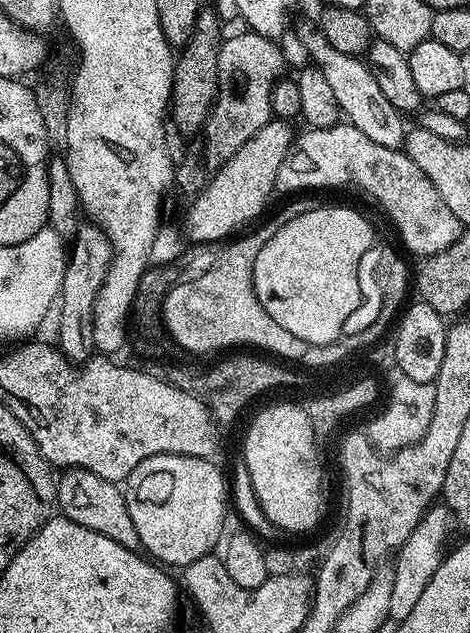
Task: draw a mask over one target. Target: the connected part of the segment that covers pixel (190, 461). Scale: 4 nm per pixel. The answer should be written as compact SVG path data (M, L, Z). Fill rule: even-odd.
M156 454L143 460L129 473L123 483L127 512L131 512L131 521L135 523L137 541L143 550L145 546L144 553L150 559L166 567L183 568L191 564L191 560L199 560L199 556L212 554L218 549L226 533L225 509L227 511L230 509L231 494L227 489L226 475L225 478L221 475L217 465L216 461L208 462L202 458L192 458L182 454Z

